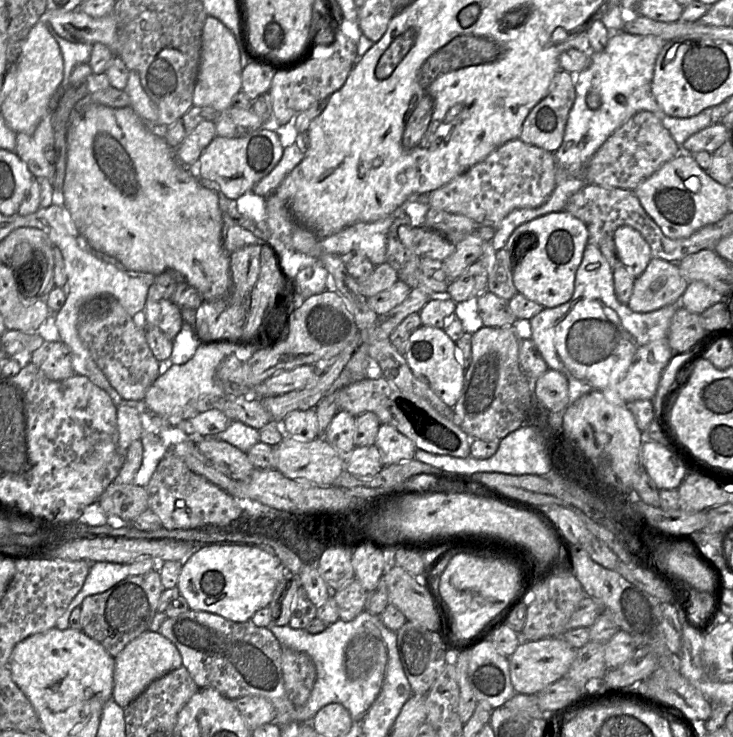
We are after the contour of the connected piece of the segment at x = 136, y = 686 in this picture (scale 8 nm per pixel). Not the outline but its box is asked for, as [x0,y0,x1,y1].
[113,631,182,709]

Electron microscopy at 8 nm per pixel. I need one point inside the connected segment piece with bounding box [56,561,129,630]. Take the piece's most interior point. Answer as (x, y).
(102, 576)

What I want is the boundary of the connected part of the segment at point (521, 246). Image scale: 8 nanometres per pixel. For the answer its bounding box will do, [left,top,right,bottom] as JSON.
[504,210,588,308]

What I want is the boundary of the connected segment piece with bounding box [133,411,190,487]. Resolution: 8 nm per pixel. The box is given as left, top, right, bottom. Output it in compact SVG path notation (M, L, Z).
M145 411L140 413L140 419L143 456L133 484L146 487L166 452L177 443L190 439L181 429L170 425L167 418Z

